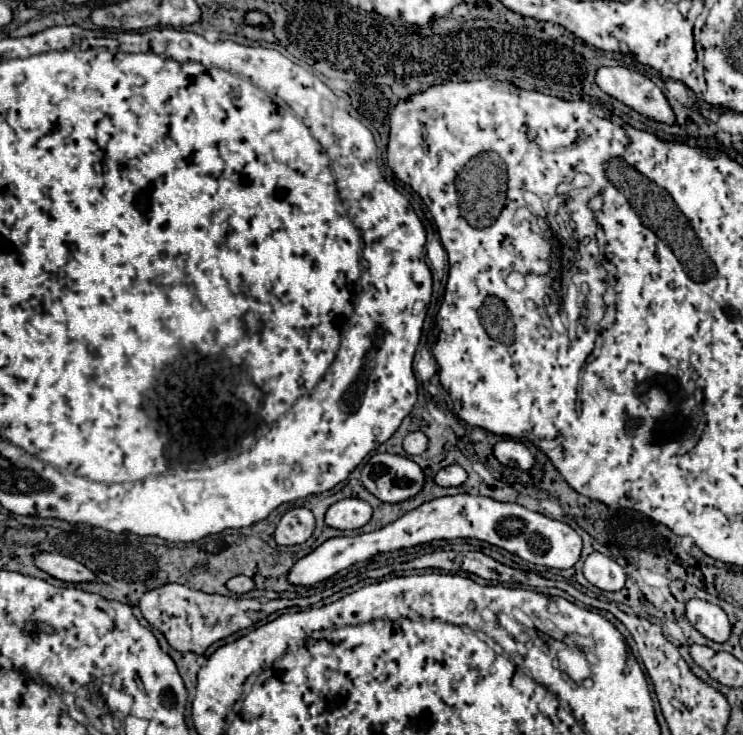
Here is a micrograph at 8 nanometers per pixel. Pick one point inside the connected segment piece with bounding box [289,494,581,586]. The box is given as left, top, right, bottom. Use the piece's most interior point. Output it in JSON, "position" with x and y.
{"position":[534,537]}

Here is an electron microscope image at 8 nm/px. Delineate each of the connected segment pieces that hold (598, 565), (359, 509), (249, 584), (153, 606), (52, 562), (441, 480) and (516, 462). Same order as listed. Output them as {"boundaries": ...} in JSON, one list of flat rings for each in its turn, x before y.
{"boundaries":[[[591,552,583,564,585,578,597,586,599,590,617,592,625,588,625,570,611,560,609,556,603,556,601,552]],[[343,498,335,502,327,514,325,524,337,530,357,530,371,520,371,506,361,498]],[[235,576,235,578,231,578,231,580,227,582,229,592,231,592,231,594,237,594,237,596,247,594,249,590,253,590,253,586,255,586,253,580,247,578,247,576]],[[165,584,151,592,145,592,139,600,143,618,163,632,171,648,179,652,203,654,213,642,223,640,239,630,253,626,277,610,299,606,303,600,251,600,251,598,227,598,217,594,205,594,181,584]],[[37,552,35,554,35,566,43,572,47,572,49,576,63,580,63,582,91,582,95,580,93,572,89,572,83,564,79,564,77,560,69,558,69,556,61,556,61,554,51,554,51,552]],[[453,464,453,466,447,466,447,468,441,468,437,474,435,474,435,484,437,486,443,486,443,488,451,488,451,486,461,486,463,482,467,480,467,474,461,466]],[[499,440,493,446,493,454,495,458,505,464,505,466,513,466,513,468,521,468,521,470,529,470,533,466,533,454,529,452,529,448,517,440]]]}

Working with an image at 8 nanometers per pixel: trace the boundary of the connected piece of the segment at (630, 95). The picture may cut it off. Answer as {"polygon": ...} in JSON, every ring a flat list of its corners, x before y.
{"polygon":[[603,66,597,70,595,82,603,92,615,96,647,118,667,124,675,120,663,90,635,70,629,70,625,66]]}

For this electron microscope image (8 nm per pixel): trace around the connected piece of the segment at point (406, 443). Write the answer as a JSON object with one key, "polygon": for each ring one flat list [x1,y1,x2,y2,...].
{"polygon":[[411,432,407,434,407,438,403,440,403,450,411,456,415,454,423,454,427,450,427,436,423,432]]}

